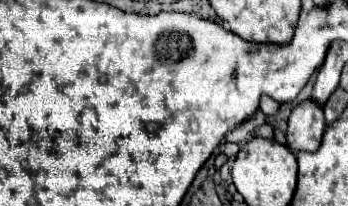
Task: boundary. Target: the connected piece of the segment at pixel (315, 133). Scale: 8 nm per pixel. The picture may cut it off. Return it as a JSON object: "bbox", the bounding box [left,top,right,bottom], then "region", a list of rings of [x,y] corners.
{"bbox":[286,97,326,153],"region":[[[310,97],[292,109],[286,129],[288,147],[294,153],[316,151],[320,147],[324,129],[326,129],[326,121],[324,121],[322,107]]]}

